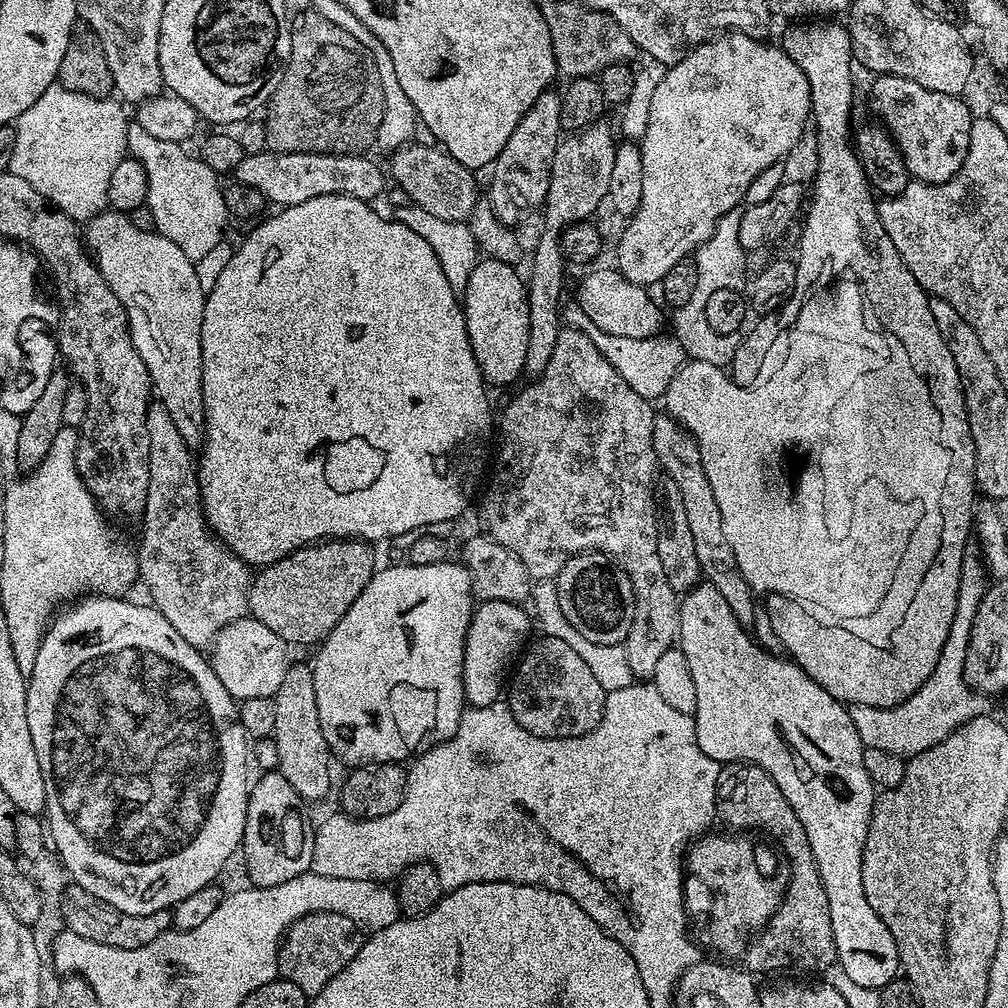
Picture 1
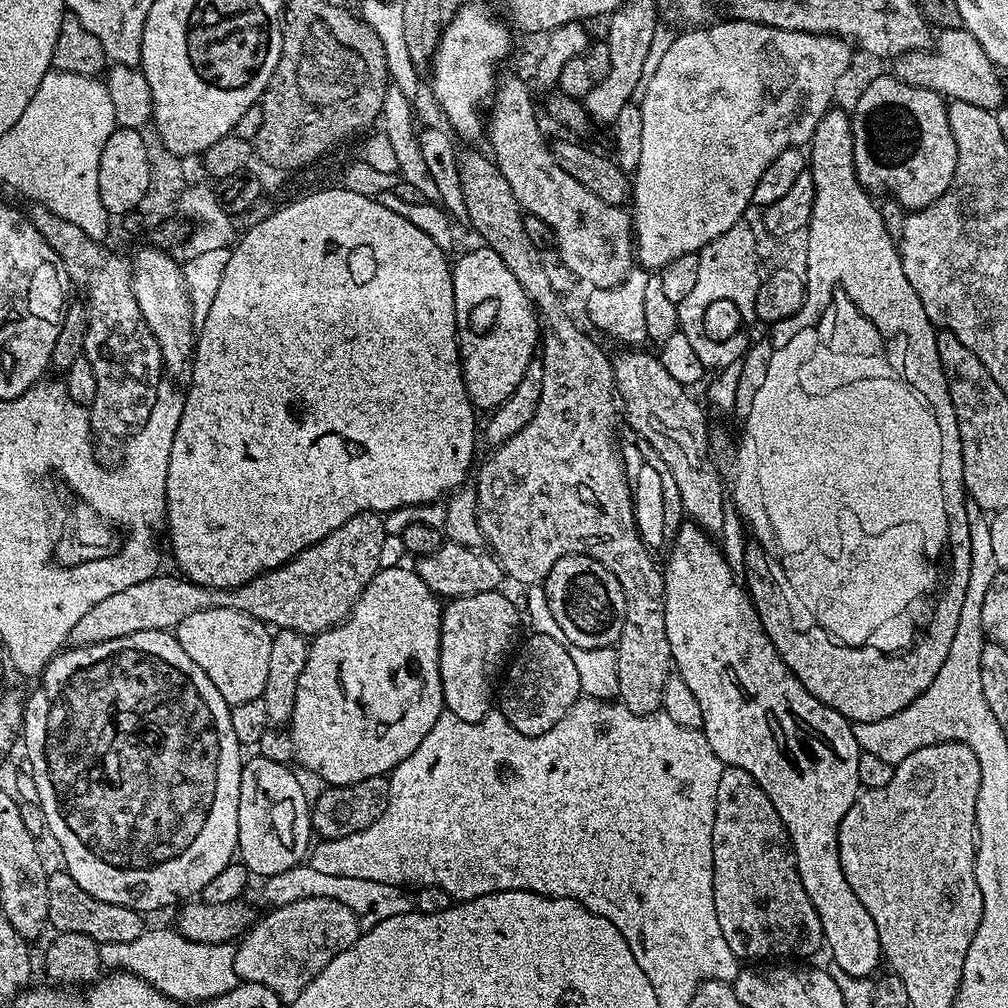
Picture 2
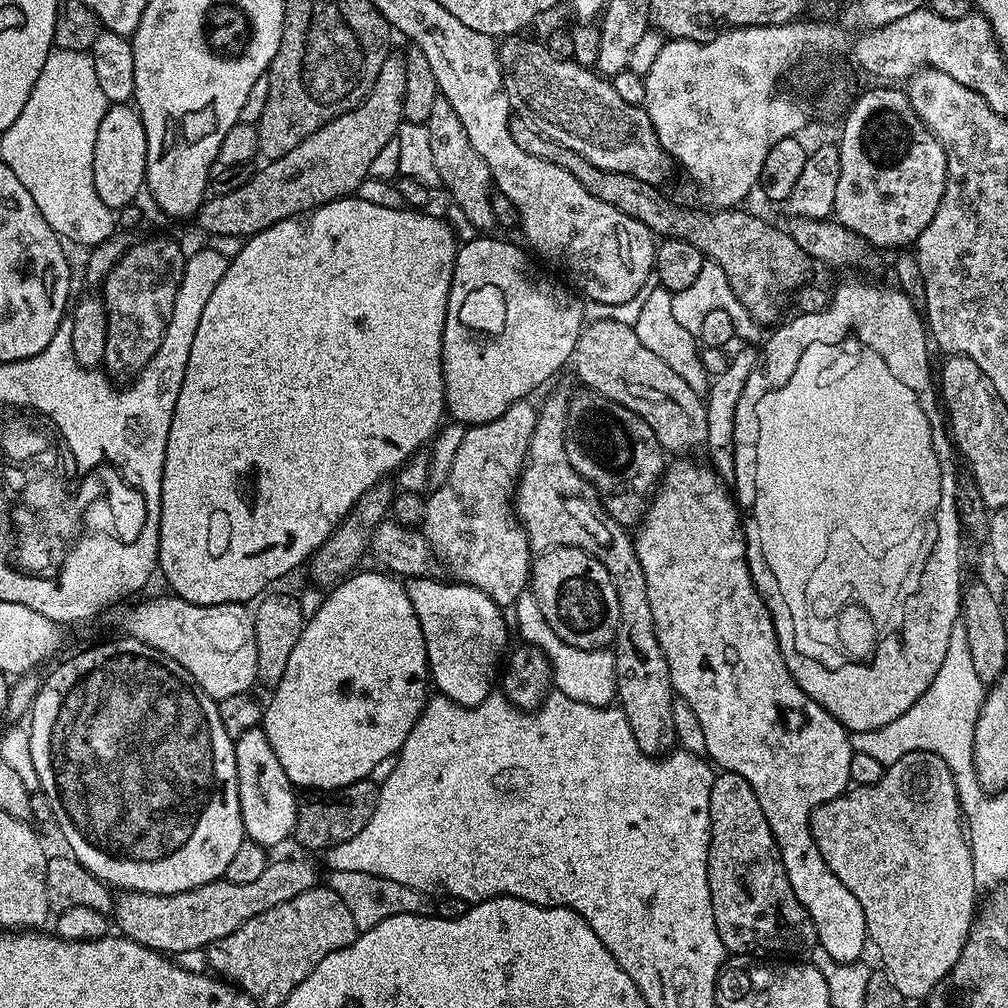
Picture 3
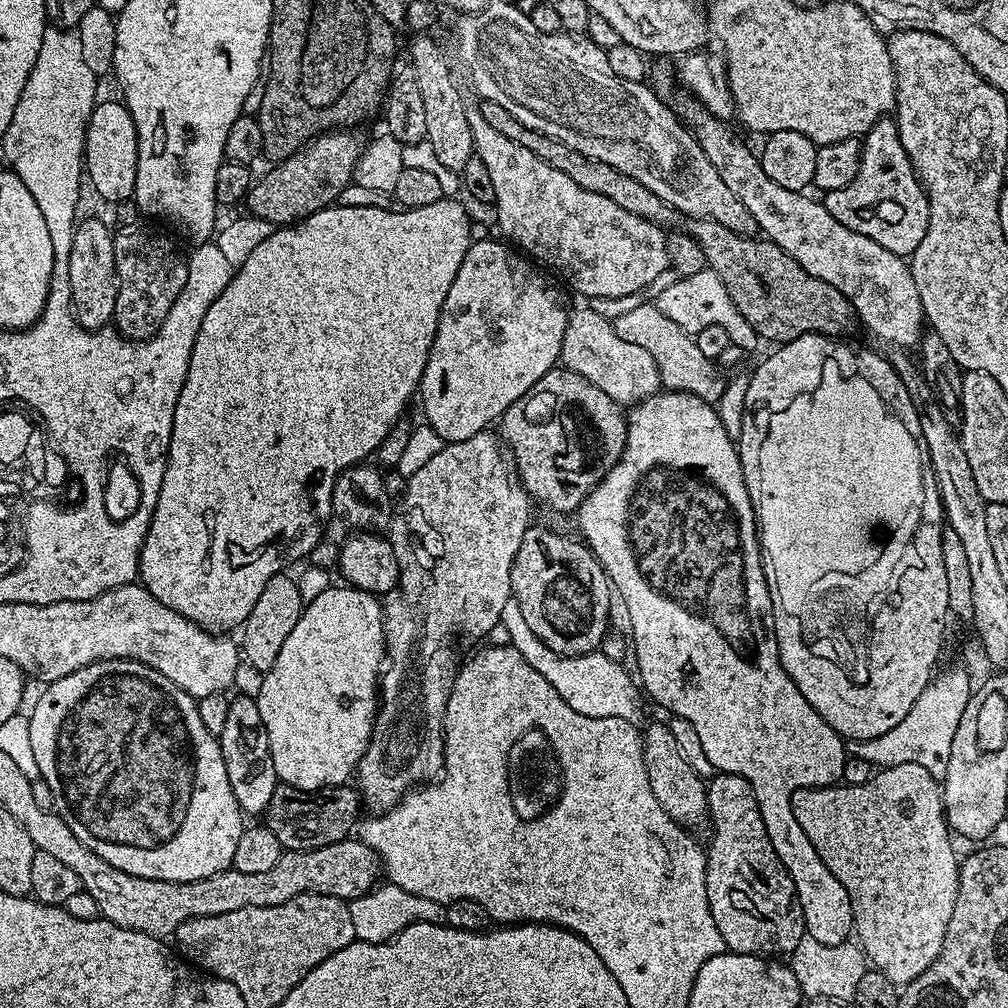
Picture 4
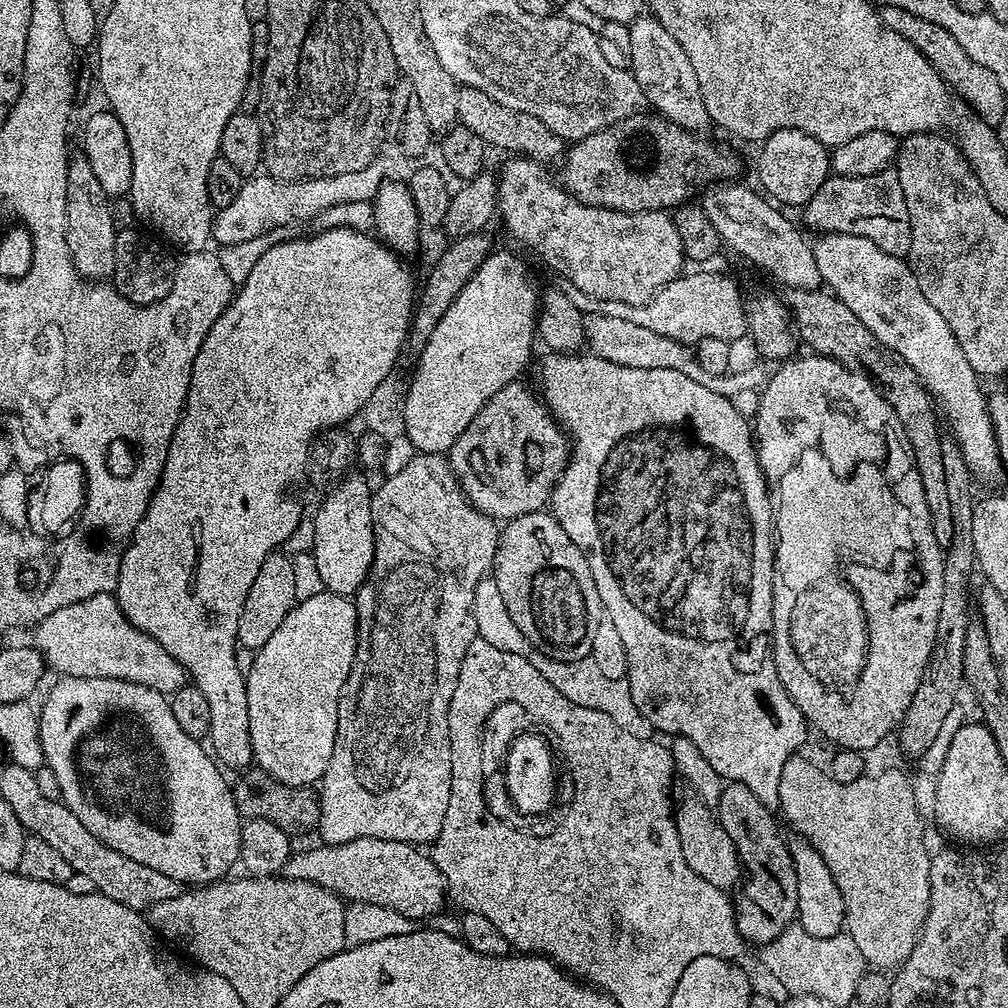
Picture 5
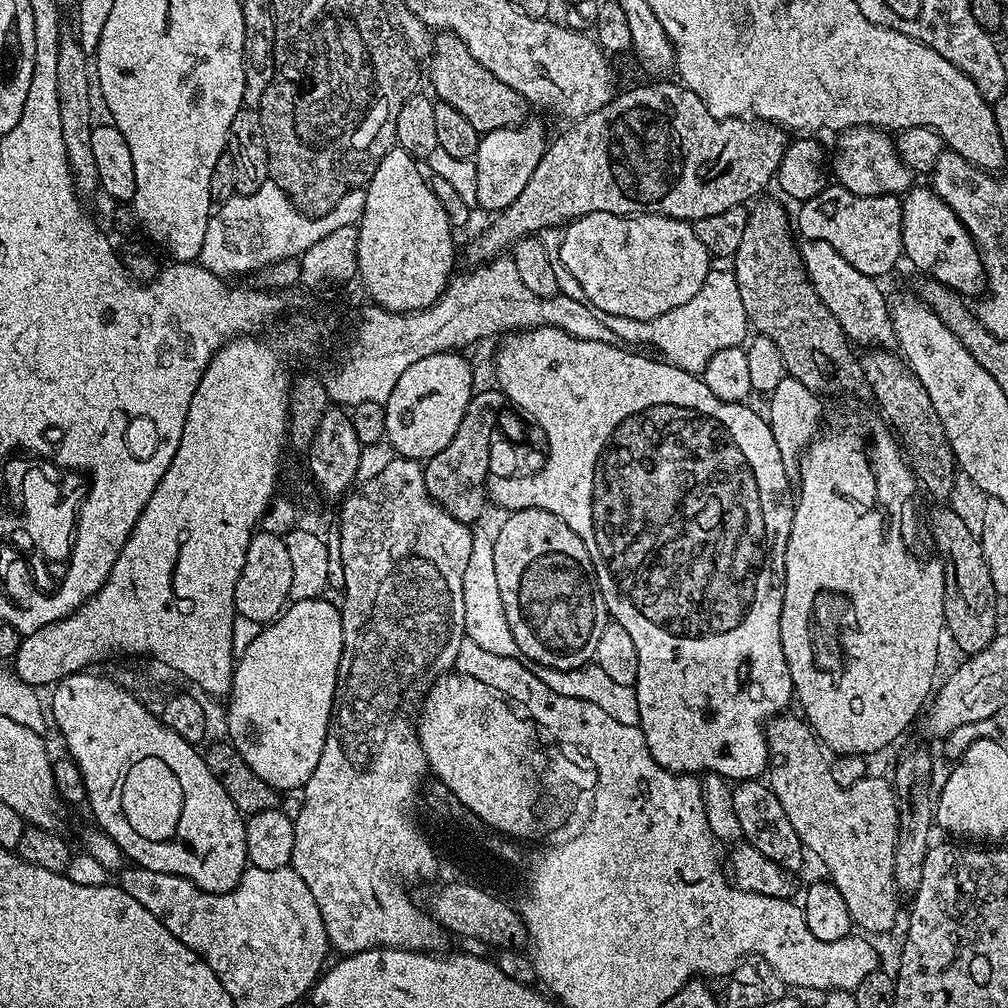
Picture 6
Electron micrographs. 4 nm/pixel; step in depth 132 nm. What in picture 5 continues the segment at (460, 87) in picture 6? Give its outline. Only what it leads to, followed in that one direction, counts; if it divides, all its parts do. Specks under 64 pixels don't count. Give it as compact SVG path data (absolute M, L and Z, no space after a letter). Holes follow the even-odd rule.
M461 87L458 91L458 114L459 123L465 124L478 138L482 138L485 145L496 148L505 148L508 154L519 154L521 157L534 160L537 164L551 165L551 160L559 161L565 155L566 144L561 140L546 122L538 122L530 114L522 114L502 106L490 94L482 94L477 88Z

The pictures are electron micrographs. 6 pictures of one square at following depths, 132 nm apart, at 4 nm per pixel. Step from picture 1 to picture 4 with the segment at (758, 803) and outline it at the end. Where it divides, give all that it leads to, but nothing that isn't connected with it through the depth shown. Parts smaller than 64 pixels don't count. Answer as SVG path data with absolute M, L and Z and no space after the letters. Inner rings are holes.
M716 772L707 783L711 793L711 825L705 868L706 898L710 914L714 918L714 926L718 926L724 939L724 947L730 952L765 958L780 954L776 952L790 954L806 934L804 915L796 897L794 882L786 866L782 866L782 858L774 854L774 842L770 842L770 834L766 834L766 822L762 822L754 790L746 778L729 772Z

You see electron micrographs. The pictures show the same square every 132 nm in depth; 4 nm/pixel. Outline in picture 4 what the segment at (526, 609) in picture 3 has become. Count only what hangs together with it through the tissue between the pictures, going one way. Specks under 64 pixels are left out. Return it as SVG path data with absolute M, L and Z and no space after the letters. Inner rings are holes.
M515 598L506 602L500 624L508 631L511 647L516 648L518 654L522 654L522 658L526 658L526 662L530 662L530 666L534 666L534 670L554 686L554 690L558 690L570 710L578 710L578 714L586 714L586 718L622 718L634 725L641 723L646 700L641 685L631 671L628 673L623 668L625 665L621 661L606 658L600 650L587 652L584 656L559 656L533 634L530 626L526 626L526 618L522 618L522 610L518 610Z

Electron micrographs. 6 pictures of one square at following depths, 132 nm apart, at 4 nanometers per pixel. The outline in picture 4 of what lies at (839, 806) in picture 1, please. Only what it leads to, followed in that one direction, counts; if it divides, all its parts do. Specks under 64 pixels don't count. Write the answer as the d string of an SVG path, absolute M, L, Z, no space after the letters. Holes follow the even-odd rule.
M661 390L661 391L659 391L659 392L657 392L657 393L656 393L656 395L655 395L655 396L648 396L648 397L647 397L647 398L646 398L646 399L644 399L644 400L641 400L641 401L640 401L640 403L639 403L639 404L633 404L633 405L631 405L631 407L629 407L629 408L628 408L628 409L627 409L627 412L626 412L626 443L625 443L625 445L624 445L624 451L623 451L623 452L621 452L621 453L620 453L620 458L619 458L619 460L617 460L617 461L616 461L616 465L614 465L614 466L613 466L613 467L612 467L612 468L611 468L611 470L609 470L609 472L607 472L607 473L606 473L606 475L605 475L605 476L604 476L604 477L603 477L603 478L601 478L601 479L600 479L600 481L598 481L598 483L597 483L597 484L596 484L596 489L595 489L595 490L593 490L593 491L592 491L592 493L591 493L591 494L589 494L589 495L588 495L588 496L587 496L587 498L586 498L586 499L584 499L584 500L583 500L583 501L582 501L582 503L581 503L581 504L580 504L580 506L579 506L579 509L578 509L578 517L579 517L579 516L580 516L580 532L581 532L581 534L580 534L580 533L579 533L579 535L580 535L580 536L581 536L581 537L582 537L582 540L583 540L583 543L585 543L585 544L587 544L587 545L588 545L588 550L589 550L589 553L591 553L591 555L593 555L593 556L595 556L595 558L596 558L596 563L597 563L597 565L599 565L599 567L601 567L601 568L603 568L603 570L604 570L604 574L605 574L605 577L607 577L607 579L608 579L608 580L609 580L609 581L610 581L610 584L611 584L611 587L612 587L612 588L613 588L613 589L614 589L614 592L615 592L615 595L616 595L616 592L617 592L617 594L618 594L618 595L620 595L620 596L621 596L621 598L622 598L622 599L624 599L624 608L625 608L625 610L626 610L626 611L628 611L628 624L629 624L629 626L630 626L630 627L632 627L632 632L631 632L631 631L630 631L630 644L631 644L631 647L632 647L632 648L633 648L633 649L634 649L634 656L635 656L635 652L636 652L636 668L637 668L637 669L636 669L636 668L635 668L635 671L636 671L636 672L637 672L637 673L638 673L638 680L639 680L639 683L640 683L640 684L641 684L641 685L642 685L642 692L643 692L643 695L644 695L644 696L645 696L645 697L647 697L647 699L648 699L648 700L649 700L649 701L651 701L651 703L652 703L652 700L653 700L653 702L654 702L654 703L656 703L656 704L661 704L661 706L662 706L662 707L664 707L664 708L665 708L665 710L666 710L666 711L668 711L668 714L671 714L671 715L672 715L672 716L673 716L673 717L675 717L675 716L676 716L676 717L678 717L678 718L682 718L682 719L688 719L688 720L689 720L689 722L690 722L690 725L692 725L692 726L694 726L694 729L695 729L695 733L697 733L697 734L698 734L698 737L699 737L699 741L700 741L700 742L702 742L702 747L703 747L703 749L704 749L704 751L705 751L705 752L706 752L706 758L708 758L708 759L709 759L709 760L710 760L710 762L711 762L711 763L712 763L712 764L713 764L713 766L714 766L714 768L715 768L715 771L716 771L716 772L729 772L729 773L730 773L730 774L738 774L738 775L739 775L739 776L741 776L741 777L742 777L742 778L746 778L746 779L747 779L747 780L748 780L748 781L749 781L749 782L750 782L750 786L751 786L751 787L752 787L752 789L753 789L753 790L754 790L754 798L755 798L755 799L756 799L756 801L757 801L757 802L758 802L758 806L759 806L759 807L760 807L760 813L761 813L761 814L762 814L762 822L766 822L766 834L770 834L770 842L774 842L774 854L778 854L778 858L782 858L782 866L786 866L786 870L787 870L787 871L788 871L788 873L789 873L789 874L790 874L790 878L791 878L791 879L792 879L792 881L793 881L793 882L794 882L794 886L795 886L795 887L796 887L796 897L797 897L797 898L798 898L798 902L799 902L799 903L800 903L800 905L801 905L801 906L802 906L802 914L803 914L803 915L804 915L804 931L805 931L805 933L807 933L807 935L810 935L810 936L813 936L813 937L814 937L814 939L816 939L816 940L817 940L817 941L818 941L818 942L822 942L822 943L823 943L823 944L825 944L825 945L826 945L826 946L838 946L838 945L839 945L839 944L846 944L846 943L849 943L849 940L850 940L850 937L851 937L851 936L852 936L852 935L853 935L853 932L854 932L854 929L853 929L853 927L852 927L852 907L851 907L851 906L850 906L850 894L846 894L846 886L842 886L842 882L838 882L838 878L834 878L834 874L830 874L830 870L829 870L829 869L828 869L828 867L827 867L827 866L826 866L826 862L822 862L822 858L818 858L818 850L814 850L814 845L812 845L812 843L810 843L810 838L806 838L806 830L802 830L802 826L798 826L798 818L794 818L794 810L793 810L793 809L792 809L792 795L794 795L794 794L795 794L795 793L796 793L796 792L797 792L797 791L798 791L798 790L802 790L802 789L803 789L803 788L826 788L826 787L829 787L829 786L832 786L832 785L835 785L835 784L836 784L836 783L837 783L837 782L840 782L840 781L843 781L843 778L844 778L844 761L845 761L845 759L846 759L846 741L845 741L845 739L844 739L844 737L843 737L843 736L839 736L839 734L837 734L837 733L836 733L836 732L835 732L835 730L834 730L834 729L832 729L832 727L831 727L831 726L830 726L830 725L829 725L829 724L828 724L828 723L826 723L826 721L825 721L825 720L824 720L824 719L822 719L822 717L821 717L821 716L820 716L820 715L819 715L819 714L818 714L818 710L814 710L814 706L810 706L810 702L806 702L806 698L802 698L802 694L801 694L801 693L800 693L800 691L799 691L799 690L798 690L798 686L797 686L797 685L796 685L796 683L794 683L794 682L793 682L793 680L792 680L792 679L790 679L790 678L789 678L789 677L788 677L788 675L787 675L787 674L786 674L786 670L785 670L785 669L784 669L784 667L783 667L783 666L782 666L782 662L781 662L781 661L780 661L780 651L779 651L779 650L778 650L778 642L777 642L777 641L776 641L776 636L775 636L775 622L776 622L776 619L774 619L774 617L772 617L772 599L771 599L771 598L770 598L770 594L769 594L769 589L770 589L770 587L769 587L769 584L768 584L768 578L767 578L767 577L765 577L765 576L764 576L764 568L765 568L765 565L766 565L766 564L765 564L765 561L764 561L764 560L763 560L763 559L762 559L762 553L761 553L761 551L760 551L760 537L759 537L759 535L758 535L758 521L757 521L757 519L756 519L756 509L755 509L755 508L753 508L753 507L752 507L752 499L751 499L751 498L750 498L750 494L749 494L749 493L748 493L748 491L747 491L747 490L746 490L746 482L745 482L745 481L744 481L744 467L743 467L743 466L742 466L742 465L740 465L740 454L739 454L739 451L738 451L738 444L737 444L737 441L736 441L736 440L735 440L735 439L732 439L732 437L731 437L731 436L730 436L730 434L728 434L728 433L727 433L727 432L726 432L726 428L725 428L725 427L724 427L724 425L723 425L723 424L722 424L722 420L721 420L721 418L720 418L720 417L719 417L719 414L718 414L718 412L717 412L717 409L716 409L716 408L715 408L715 407L713 407L713 405L712 405L712 404L711 404L711 403L709 403L709 401L707 401L707 400L703 400L703 399L702 399L702 398L698 398L698 397L697 397L697 396L695 396L695 395L694 395L694 394L690 394L690 393L689 393L689 392L674 392L674 391L671 391L671 390Z

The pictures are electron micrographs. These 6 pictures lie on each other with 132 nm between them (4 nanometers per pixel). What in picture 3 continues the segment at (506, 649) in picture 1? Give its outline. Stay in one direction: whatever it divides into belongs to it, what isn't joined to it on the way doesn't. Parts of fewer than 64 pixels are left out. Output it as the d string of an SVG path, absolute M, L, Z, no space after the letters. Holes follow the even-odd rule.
M431 575L409 576L403 581L414 614L418 614L422 626L428 675L439 695L450 698L463 708L472 708L493 695L492 679L495 676L497 679L502 657L509 647L510 624L504 621L505 609L480 588L432 579Z

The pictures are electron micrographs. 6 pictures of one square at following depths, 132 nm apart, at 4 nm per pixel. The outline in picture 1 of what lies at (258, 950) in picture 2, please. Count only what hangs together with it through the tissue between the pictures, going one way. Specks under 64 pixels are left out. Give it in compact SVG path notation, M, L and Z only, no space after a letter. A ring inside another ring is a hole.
M311 912L298 918L280 941L279 975L294 982L294 986L301 988L310 998L318 995L326 982L330 982L330 978L341 972L354 954L358 954L362 943L360 932L361 925L340 912Z

